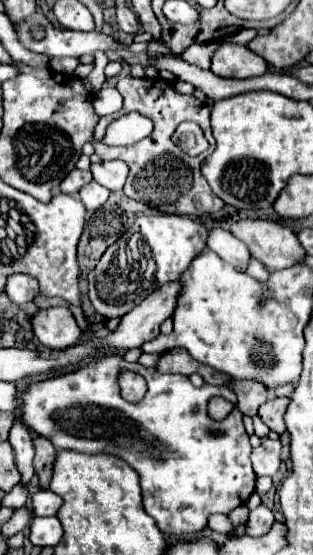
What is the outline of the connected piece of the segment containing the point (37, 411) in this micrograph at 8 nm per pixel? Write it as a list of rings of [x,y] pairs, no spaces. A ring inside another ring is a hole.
[[[106,352],[94,356],[90,364],[78,366],[74,372],[62,374],[58,378],[48,378],[42,382],[28,384],[18,398],[20,404],[20,422],[34,430],[36,434],[48,438],[56,450],[68,448],[84,454],[116,454],[126,460],[140,476],[144,510],[156,520],[156,526],[164,534],[188,536],[206,528],[210,514],[228,514],[232,508],[244,504],[254,492],[256,474],[250,462],[250,442],[242,424],[242,414],[234,408],[224,420],[212,420],[208,416],[210,398],[220,396],[234,404],[234,392],[228,386],[210,386],[204,384],[196,388],[190,384],[188,376],[180,374],[162,374],[156,368],[146,368],[138,362],[130,364],[120,352]],[[126,368],[138,372],[148,382],[146,396],[132,404],[120,398],[118,390],[118,370]],[[210,428],[218,428],[224,434],[218,438],[208,436]]]

